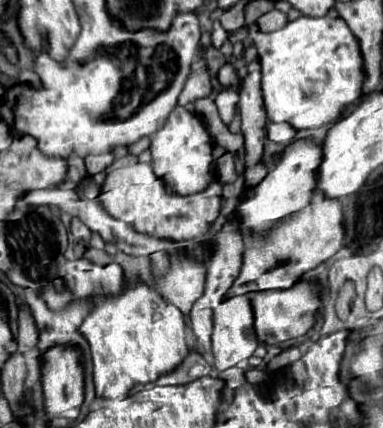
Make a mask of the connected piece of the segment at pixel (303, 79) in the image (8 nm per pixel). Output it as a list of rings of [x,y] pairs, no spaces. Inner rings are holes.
[[[300,16],[274,32],[262,32],[256,22],[246,28],[258,52],[264,108],[270,122],[288,122],[294,130],[320,128],[336,122],[340,112],[360,98],[362,54],[342,18]]]

